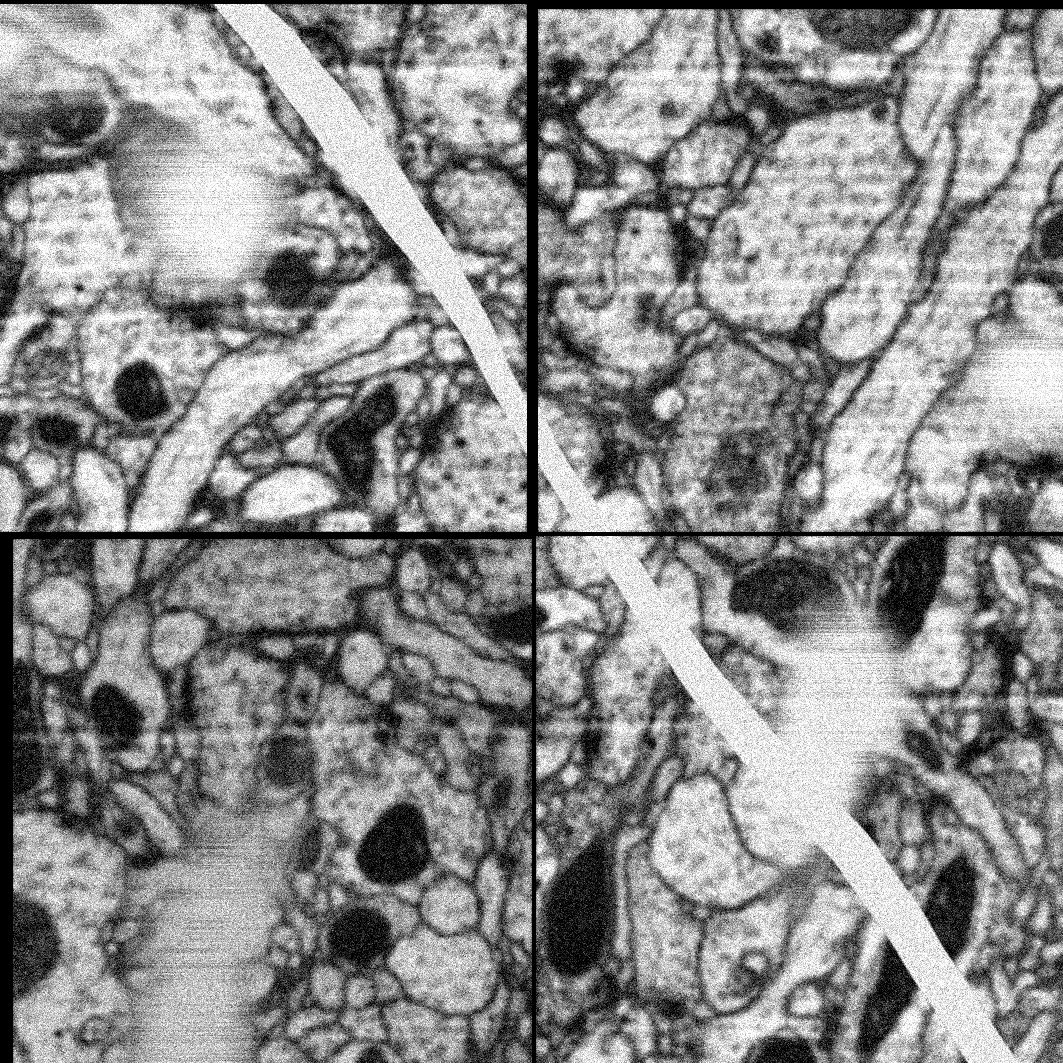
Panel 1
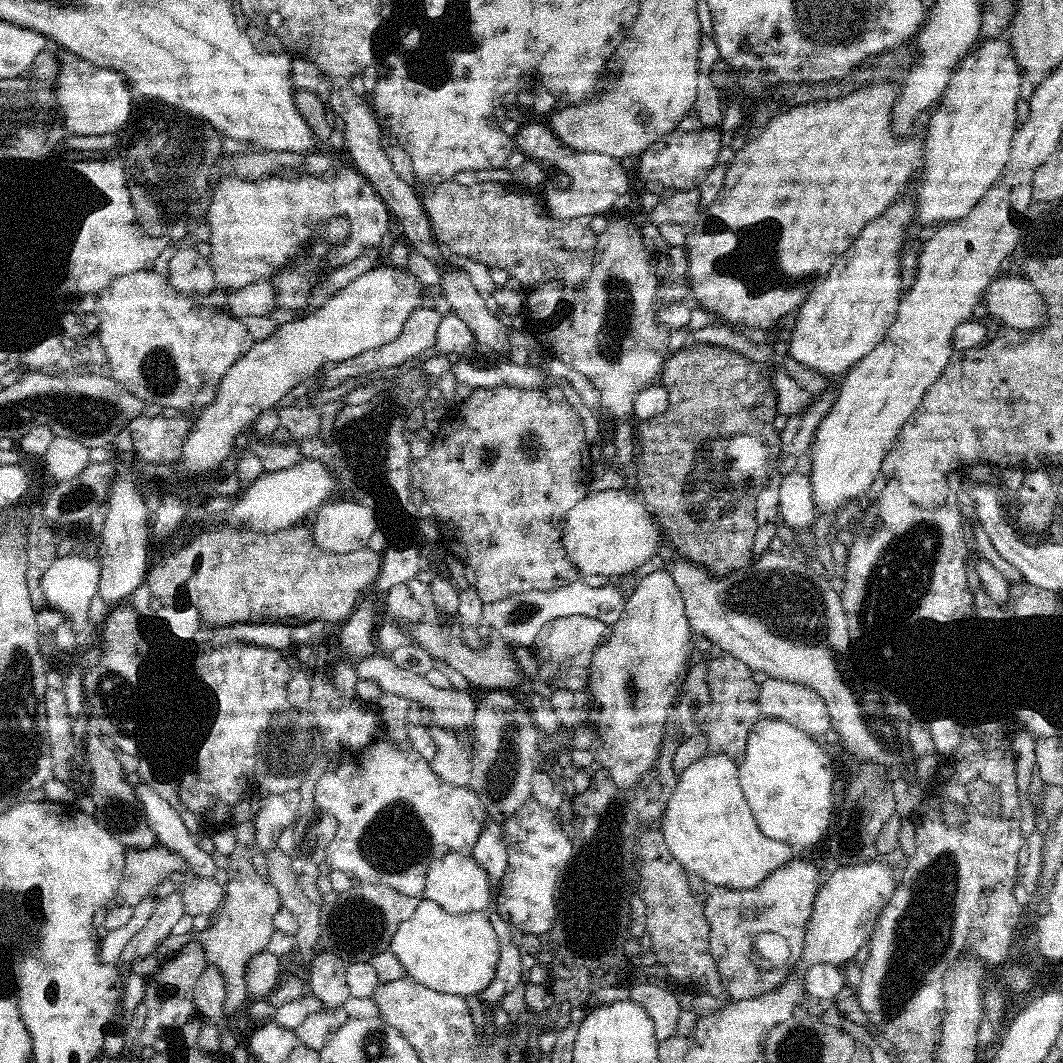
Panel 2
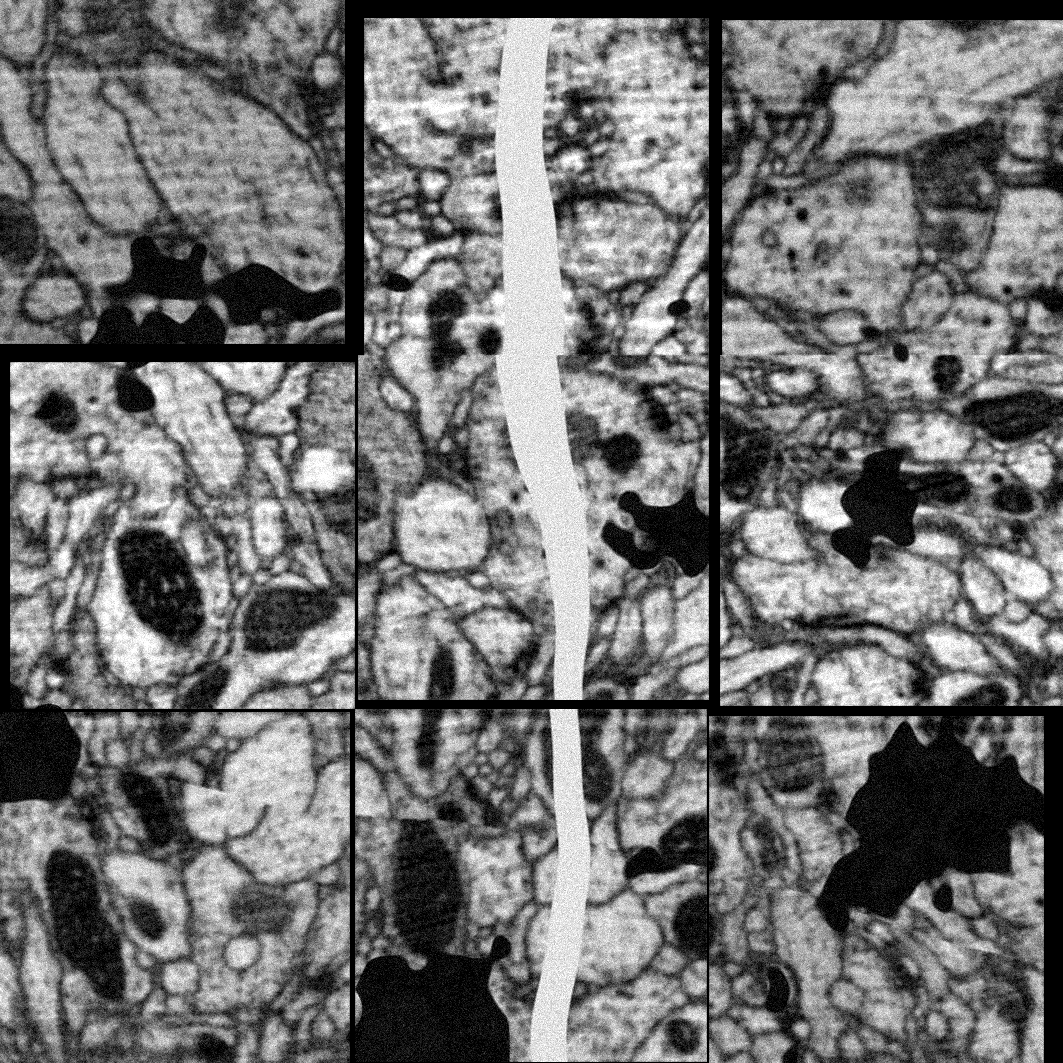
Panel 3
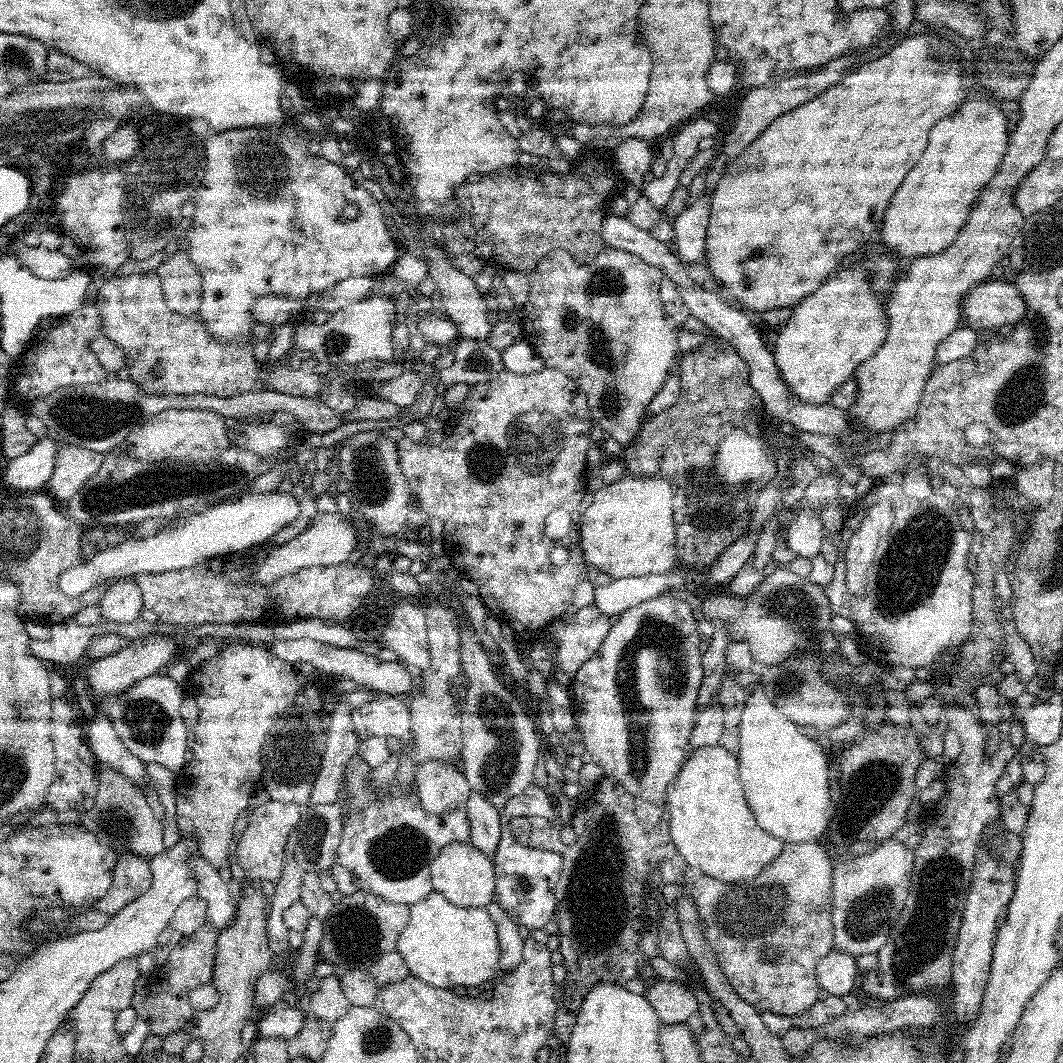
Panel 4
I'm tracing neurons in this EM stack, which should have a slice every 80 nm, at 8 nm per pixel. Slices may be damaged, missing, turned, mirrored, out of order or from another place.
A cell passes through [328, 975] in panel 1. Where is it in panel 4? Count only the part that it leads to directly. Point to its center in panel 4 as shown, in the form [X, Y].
[330, 1003]

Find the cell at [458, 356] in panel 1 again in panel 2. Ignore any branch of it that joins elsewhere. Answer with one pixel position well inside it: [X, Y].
[453, 336]

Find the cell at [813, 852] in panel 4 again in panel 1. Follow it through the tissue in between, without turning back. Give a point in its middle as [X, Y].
[762, 926]

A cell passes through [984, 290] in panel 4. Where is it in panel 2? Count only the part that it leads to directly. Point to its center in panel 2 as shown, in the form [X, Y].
[1014, 302]

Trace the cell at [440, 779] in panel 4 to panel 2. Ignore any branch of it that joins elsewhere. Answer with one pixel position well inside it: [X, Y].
[452, 763]

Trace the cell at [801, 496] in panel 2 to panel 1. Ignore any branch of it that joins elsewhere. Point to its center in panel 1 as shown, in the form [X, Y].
[809, 484]

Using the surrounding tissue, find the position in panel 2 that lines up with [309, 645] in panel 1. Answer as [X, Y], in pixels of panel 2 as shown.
[303, 633]

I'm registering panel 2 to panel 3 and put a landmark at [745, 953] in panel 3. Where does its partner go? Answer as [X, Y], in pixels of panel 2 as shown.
[299, 952]

